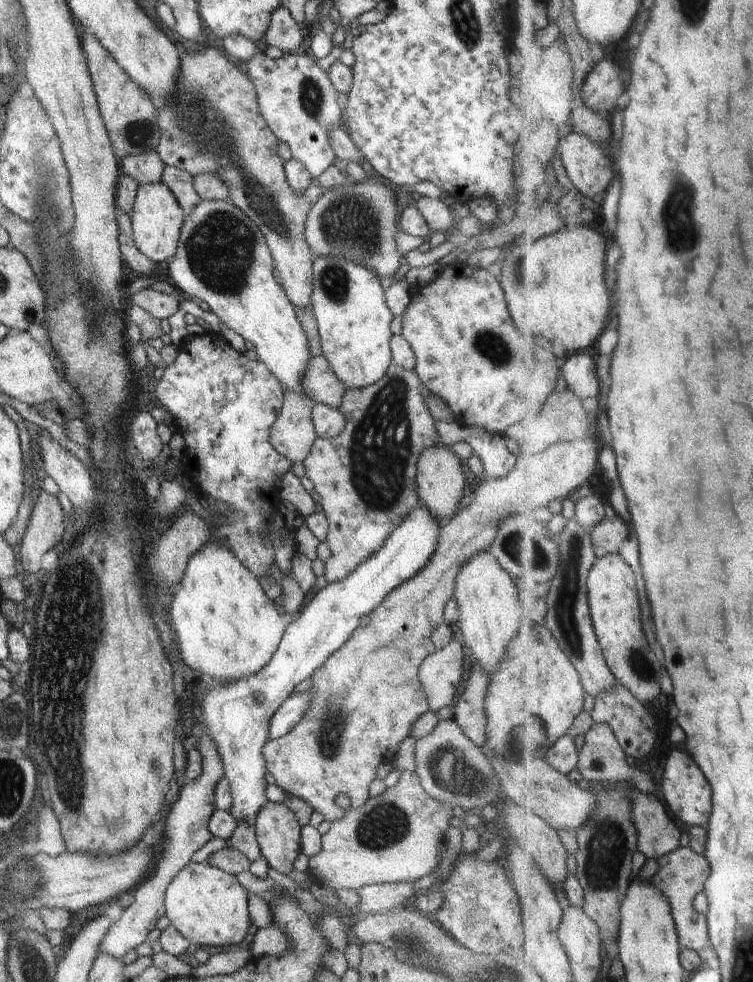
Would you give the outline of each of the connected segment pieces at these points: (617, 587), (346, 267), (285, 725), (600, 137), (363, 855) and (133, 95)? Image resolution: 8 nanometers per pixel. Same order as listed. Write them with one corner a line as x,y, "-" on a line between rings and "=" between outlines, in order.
620,553
605,556
595,562
588,584
596,632
613,674
645,703
660,698
663,693
662,678
658,674
660,662
642,626
642,602
632,566
626,564
626,559
=
340,257
314,258
313,293
311,310
317,318
321,338
320,354
328,361
332,372
348,389
363,389
378,382
384,375
391,360
389,340
393,319
384,299
384,289
380,286
380,277
363,265
357,265
=
311,690
292,694
273,712
269,722
268,738
274,740
287,735
302,719
311,703
=
584,100
573,109
572,119
576,132
584,133
601,146
604,142
610,142
610,138
612,138
612,126
610,126
610,122
604,120
=
402,771
396,786
387,788
381,795
368,797
361,807
351,808
340,820
332,822
328,832
321,836
321,851
309,858
308,870
316,877
319,886
330,886
335,891
359,891
368,885
415,882
432,870
438,870
439,844
445,842
444,831
451,826
450,818
452,808
449,804
434,800
422,788
415,771
=
85,32
82,36
81,49
115,157
122,160
128,155
155,150
161,137
156,102
133,82
132,77
128,76
92,32

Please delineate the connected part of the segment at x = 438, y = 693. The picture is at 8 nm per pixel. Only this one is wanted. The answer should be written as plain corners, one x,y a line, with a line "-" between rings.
453,634
453,639
441,649
436,649
421,662
418,678
422,683
430,710
437,712
450,705
456,688
463,679
464,652

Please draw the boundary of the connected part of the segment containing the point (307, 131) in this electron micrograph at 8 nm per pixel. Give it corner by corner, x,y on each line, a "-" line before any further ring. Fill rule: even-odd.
258,52
256,56
246,61
248,65
247,75
252,79
257,92
257,101
266,119
270,130
279,142
286,142
291,150
292,158
298,160
313,177
319,176
334,162
334,151
328,142
328,131
332,127
342,126
340,109
337,99
337,90
328,78
327,72
318,67
314,57
297,53
283,54
279,59
271,59
265,54

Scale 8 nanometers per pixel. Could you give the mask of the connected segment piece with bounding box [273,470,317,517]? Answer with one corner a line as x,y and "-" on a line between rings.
291,470
278,477
273,483
282,500
288,500
290,504
294,504
297,512
305,517
314,513
316,497
304,487
302,480

